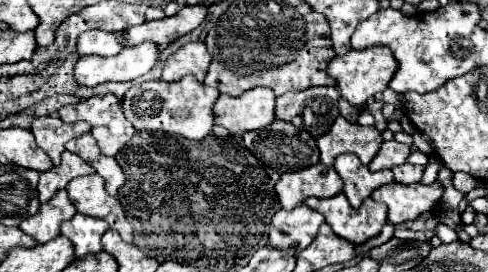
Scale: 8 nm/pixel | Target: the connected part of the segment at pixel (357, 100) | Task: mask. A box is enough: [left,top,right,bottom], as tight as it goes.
[328,45,398,107]

